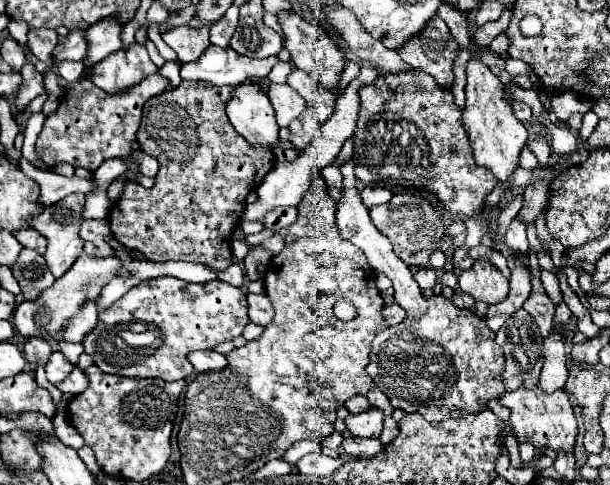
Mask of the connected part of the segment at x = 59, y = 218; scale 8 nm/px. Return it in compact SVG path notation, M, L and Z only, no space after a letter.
M76 192L76 194L70 194L70 196L62 198L60 202L52 204L40 216L34 216L34 220L30 220L30 226L34 230L38 230L48 240L48 248L44 252L44 260L46 260L50 272L56 278L60 278L74 264L78 254L82 252L84 242L78 236L78 228L82 224L82 208L84 208L84 196L80 192Z

